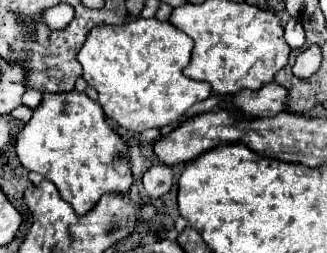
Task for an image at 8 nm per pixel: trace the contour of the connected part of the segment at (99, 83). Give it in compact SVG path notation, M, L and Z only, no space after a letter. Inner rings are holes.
M136 18L122 26L100 24L92 28L76 60L82 64L82 78L98 92L98 104L106 116L126 130L142 132L178 122L194 102L212 94L208 84L182 74L190 62L192 48L192 38L174 24L156 18Z

